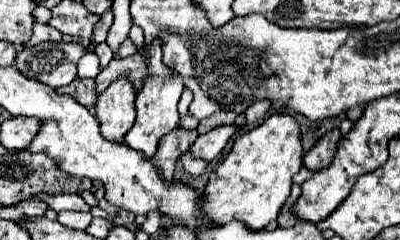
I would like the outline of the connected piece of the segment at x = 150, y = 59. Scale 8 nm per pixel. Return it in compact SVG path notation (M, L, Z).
M155 40L151 46L143 48L143 56L145 56L145 64L149 68L149 76L141 88L141 92L137 94L135 106L137 106L137 120L133 124L133 128L125 134L125 146L137 150L143 154L145 160L149 160L159 146L159 140L169 134L173 128L179 126L179 112L177 112L177 102L183 94L183 84L181 80L177 80L177 74L173 72L173 76L169 76L169 68L163 66L161 60L161 42Z

